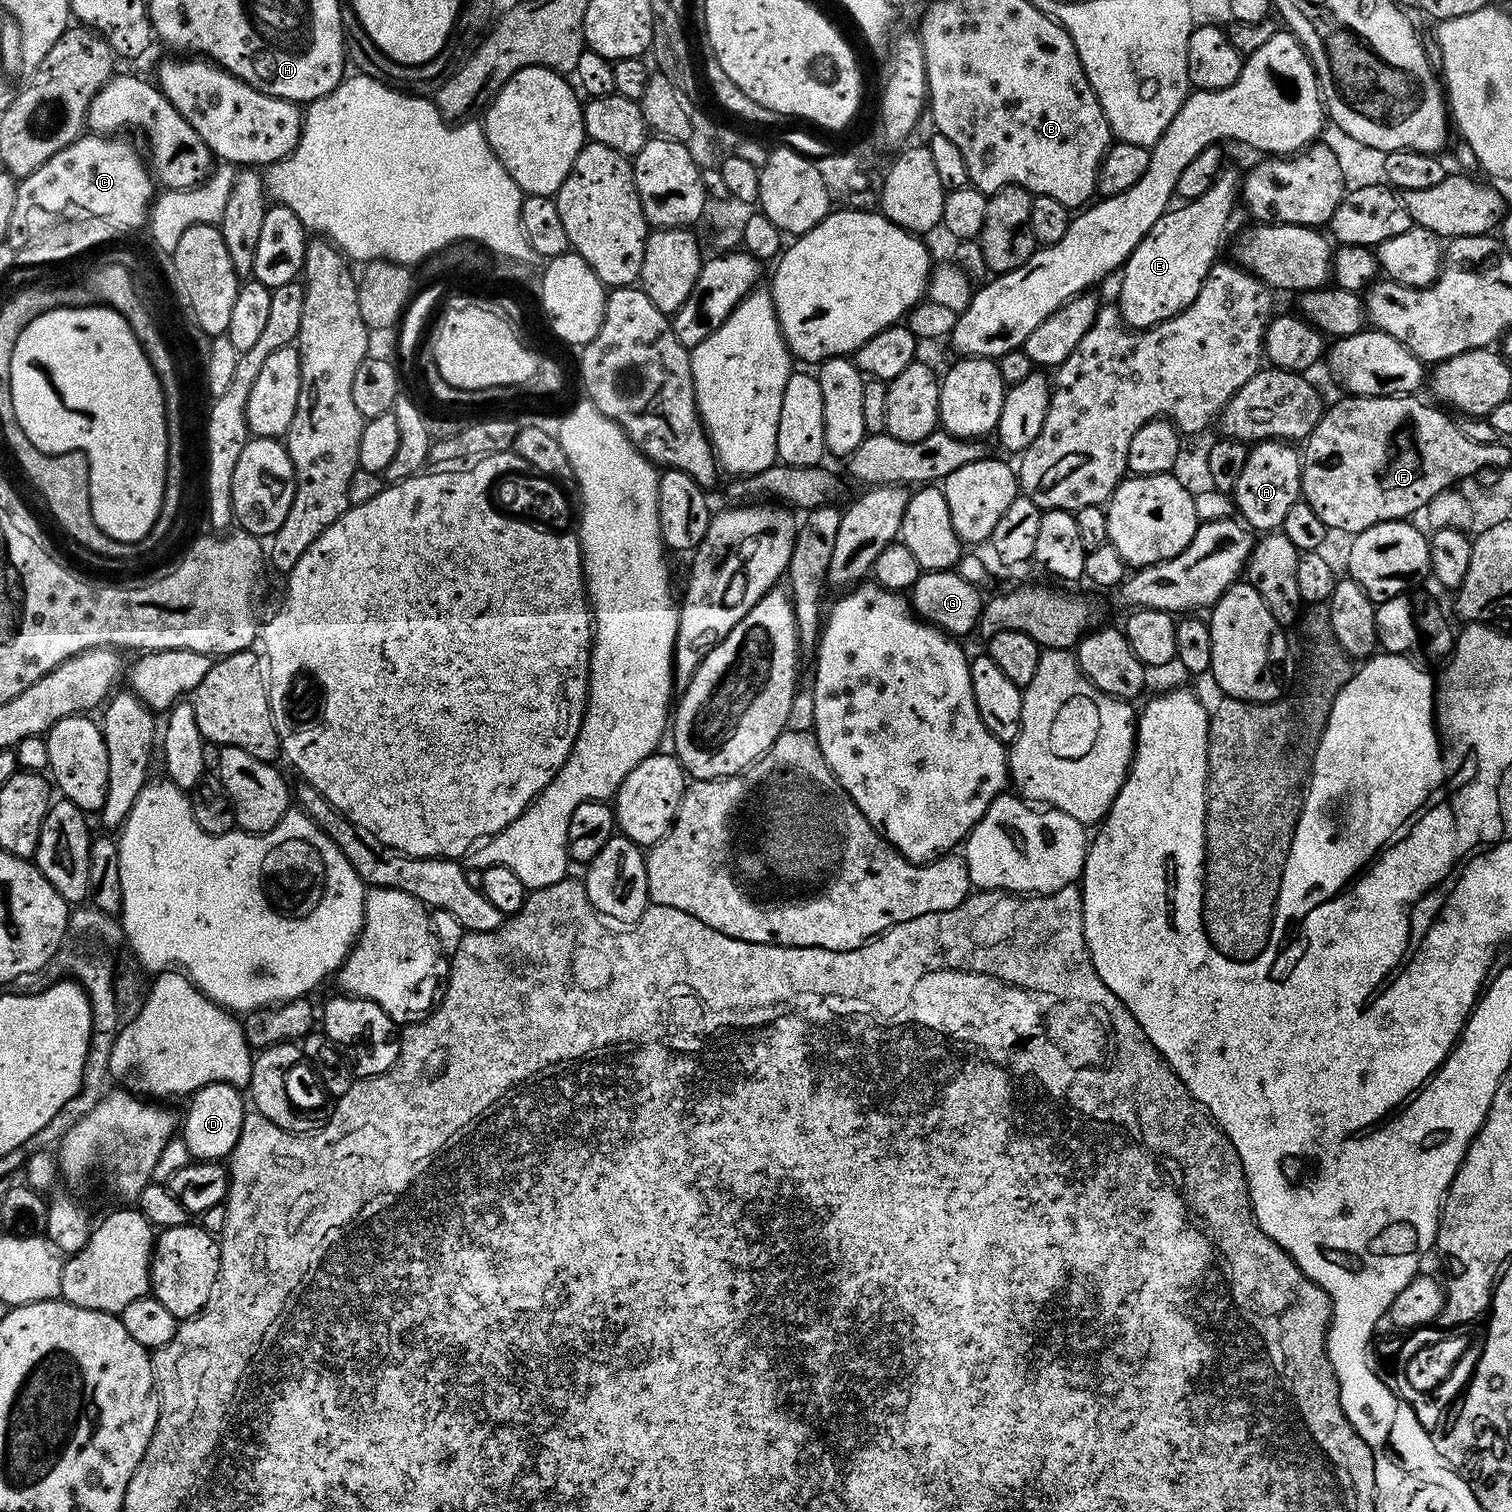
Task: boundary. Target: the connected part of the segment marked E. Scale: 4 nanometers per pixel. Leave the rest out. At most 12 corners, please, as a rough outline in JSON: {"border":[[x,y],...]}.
{"border":[[1225,167],[1169,207],[1130,254],[1120,318],[1133,330],[1198,298],[1238,204]]}

